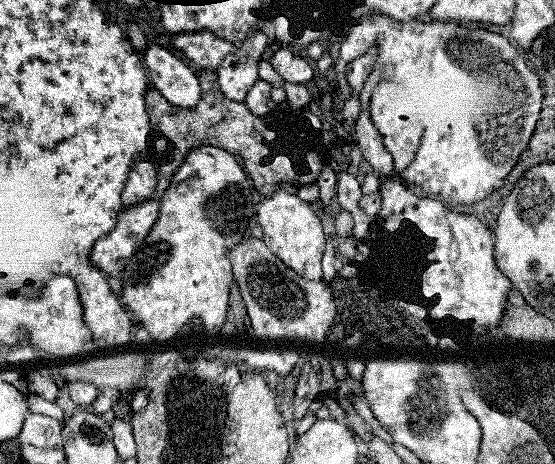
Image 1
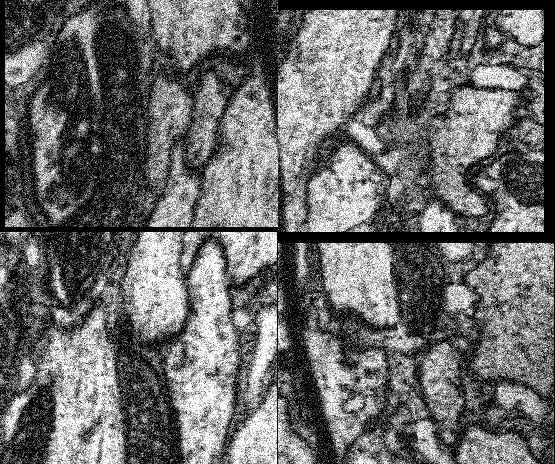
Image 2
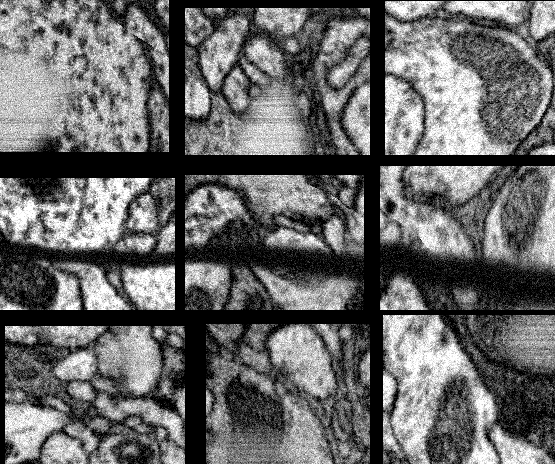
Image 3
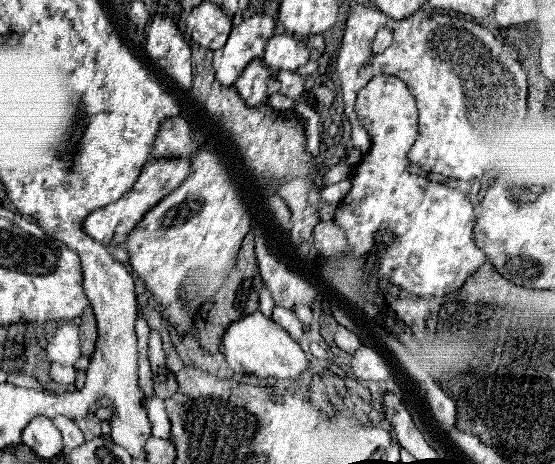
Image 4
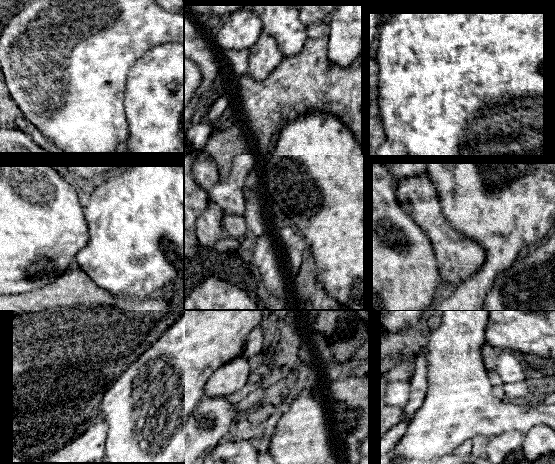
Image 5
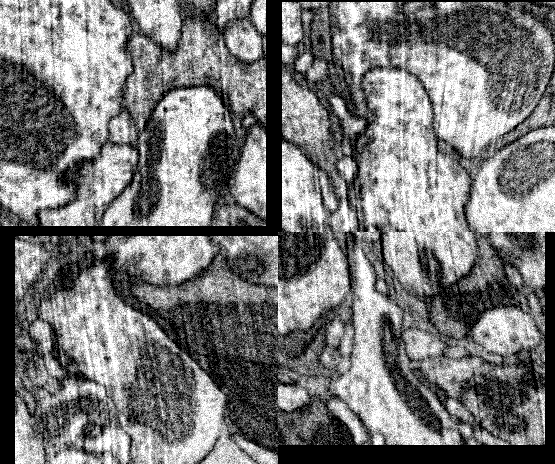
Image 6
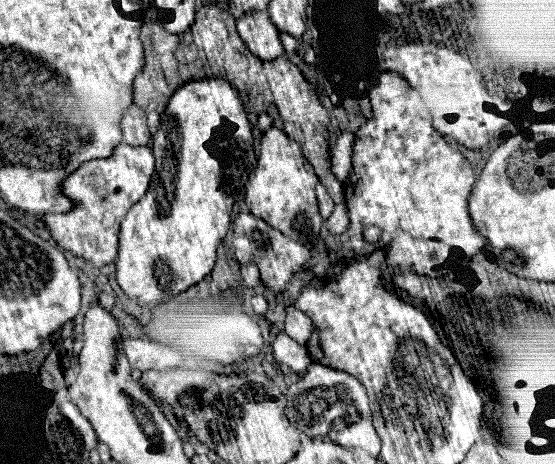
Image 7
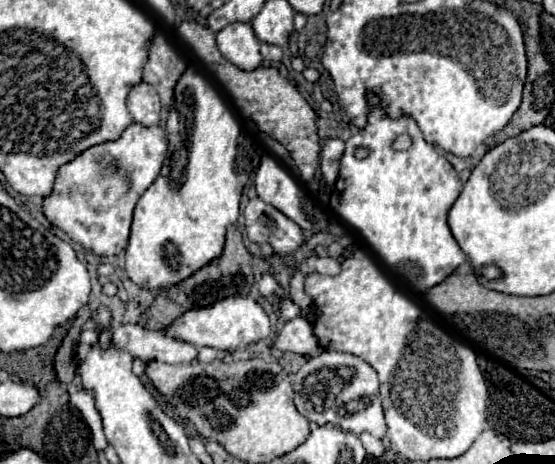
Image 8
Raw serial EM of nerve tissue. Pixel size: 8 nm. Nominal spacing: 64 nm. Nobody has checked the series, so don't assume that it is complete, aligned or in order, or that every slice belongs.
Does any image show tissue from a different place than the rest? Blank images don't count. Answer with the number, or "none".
2

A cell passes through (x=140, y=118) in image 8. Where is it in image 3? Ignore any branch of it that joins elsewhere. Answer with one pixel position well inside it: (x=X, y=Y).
(x=142, y=218)

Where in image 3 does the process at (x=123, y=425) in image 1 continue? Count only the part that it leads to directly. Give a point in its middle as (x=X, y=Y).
(x=176, y=461)

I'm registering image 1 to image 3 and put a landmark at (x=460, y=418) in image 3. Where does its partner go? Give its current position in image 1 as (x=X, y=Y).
(x=436, y=385)

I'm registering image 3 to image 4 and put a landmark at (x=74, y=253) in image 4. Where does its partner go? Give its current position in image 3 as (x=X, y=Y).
(x=75, y=283)

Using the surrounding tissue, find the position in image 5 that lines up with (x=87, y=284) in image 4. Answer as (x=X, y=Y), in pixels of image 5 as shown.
(x=485, y=319)

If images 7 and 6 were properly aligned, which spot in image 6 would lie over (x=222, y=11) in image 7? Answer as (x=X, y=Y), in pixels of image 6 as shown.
(x=205, y=14)

